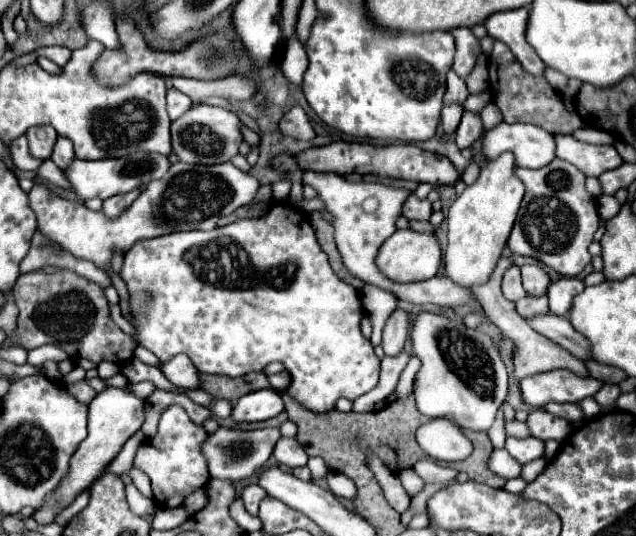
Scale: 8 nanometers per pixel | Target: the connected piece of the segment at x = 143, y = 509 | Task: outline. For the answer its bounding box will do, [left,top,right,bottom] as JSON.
[125,483,157,515]

